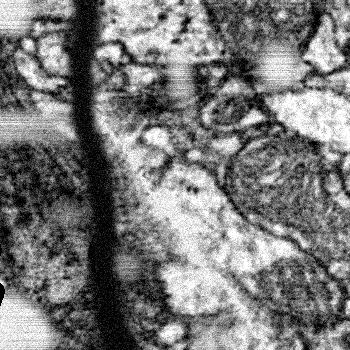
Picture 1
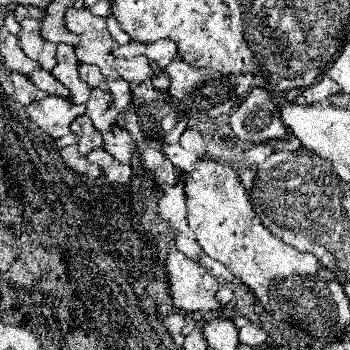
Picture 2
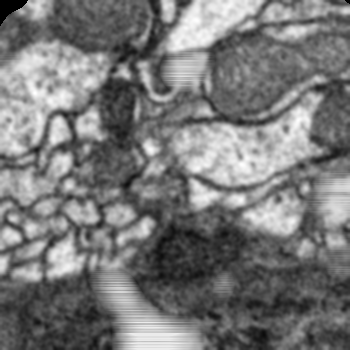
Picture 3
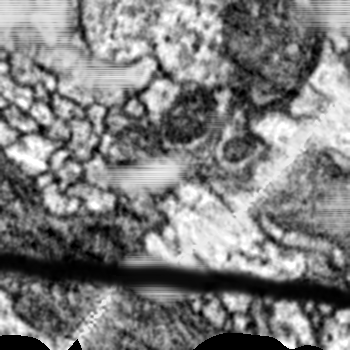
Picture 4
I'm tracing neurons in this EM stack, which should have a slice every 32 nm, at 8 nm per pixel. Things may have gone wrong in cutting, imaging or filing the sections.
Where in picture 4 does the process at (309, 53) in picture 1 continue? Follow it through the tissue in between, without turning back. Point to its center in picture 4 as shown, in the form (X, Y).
(330, 77)

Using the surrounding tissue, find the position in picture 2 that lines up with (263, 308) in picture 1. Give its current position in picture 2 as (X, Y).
(272, 320)

